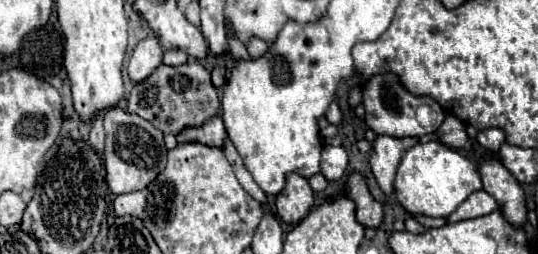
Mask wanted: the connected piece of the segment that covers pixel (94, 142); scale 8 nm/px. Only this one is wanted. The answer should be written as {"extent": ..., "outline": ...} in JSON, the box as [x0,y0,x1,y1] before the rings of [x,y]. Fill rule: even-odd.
{"extent":[90,117,106,159],"outline":[[[96,117],[92,121],[92,131],[90,131],[90,145],[96,149],[98,157],[102,159],[102,153],[104,153],[104,139],[106,139],[106,133],[104,133],[104,127],[102,127],[102,117]]]}

